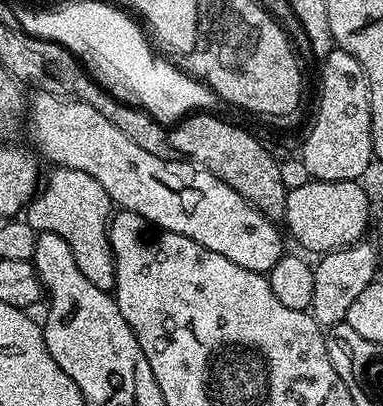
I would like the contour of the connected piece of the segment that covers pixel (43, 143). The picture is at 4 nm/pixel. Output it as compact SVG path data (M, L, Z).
M39 90L29 100L31 140L43 151L45 159L52 160L52 165L85 170L85 174L97 178L97 182L105 186L109 198L120 209L144 216L149 223L165 232L176 232L185 238L193 238L193 242L205 246L205 250L225 254L229 262L237 262L237 266L245 266L245 270L266 274L273 266L277 266L277 262L285 254L284 233L275 229L276 221L272 217L263 215L245 198L241 198L241 194L237 194L233 186L221 182L221 178L217 178L212 172L197 170L194 163L184 162L179 158L164 158L149 154L149 150L141 150L141 146L137 146L137 142L129 142L129 138L125 138L125 134L121 134L121 130L117 130L117 126L113 126L113 122L109 122L105 114L97 114L93 106L81 99L70 95L58 96L57 93L55 90Z

